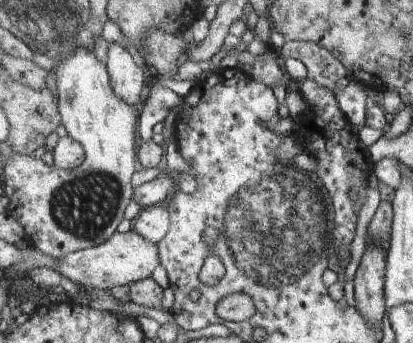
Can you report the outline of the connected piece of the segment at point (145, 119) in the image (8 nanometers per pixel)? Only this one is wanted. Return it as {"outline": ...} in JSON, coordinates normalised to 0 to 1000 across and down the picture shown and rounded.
{"outline":[[[380,251],[361,274],[341,306],[334,353],[337,408],[356,411],[370,399],[370,370],[380,359],[397,356],[414,324],[426,324],[446,300],[446,283],[429,277],[409,254]]]}

